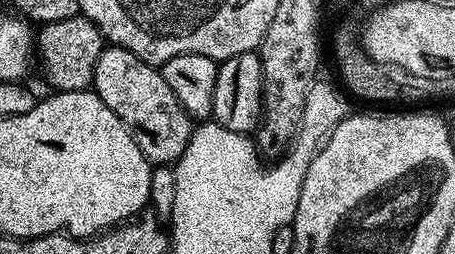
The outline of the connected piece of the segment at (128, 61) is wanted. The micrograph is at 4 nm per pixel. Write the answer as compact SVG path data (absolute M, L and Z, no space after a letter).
M106 46L100 51L100 57L94 66L92 88L96 95L102 98L102 102L106 102L106 106L110 106L114 114L118 114L118 118L132 133L134 142L148 161L156 166L175 165L184 152L184 147L190 142L194 131L194 121L186 114L178 98L174 98L174 90L166 86L164 73L159 67L150 65L145 60L139 60L133 52L125 48Z

